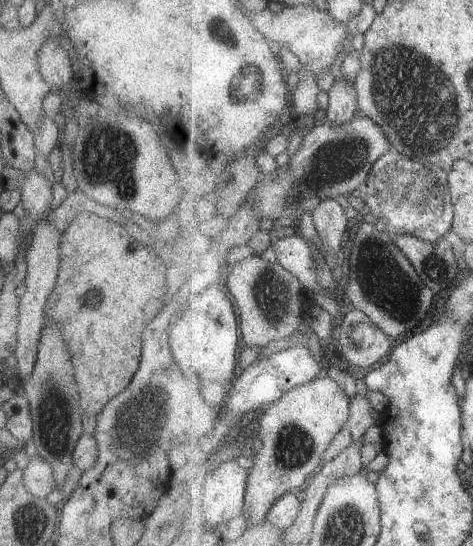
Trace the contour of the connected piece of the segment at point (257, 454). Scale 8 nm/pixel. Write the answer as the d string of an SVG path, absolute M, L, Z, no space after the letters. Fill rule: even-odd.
M325 374L311 383L298 385L288 391L261 418L261 443L250 453L254 464L250 467L244 512L251 527L262 525L267 515L285 493L297 491L311 473L324 462L324 453L351 417L351 402L331 376Z

